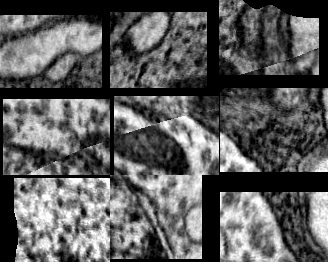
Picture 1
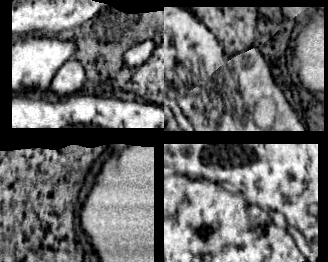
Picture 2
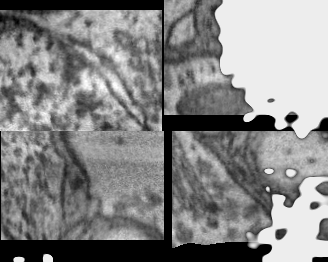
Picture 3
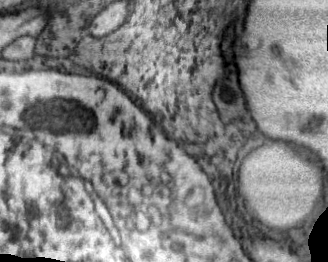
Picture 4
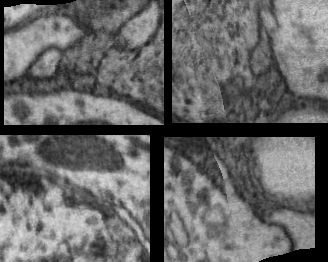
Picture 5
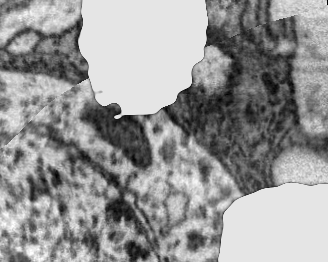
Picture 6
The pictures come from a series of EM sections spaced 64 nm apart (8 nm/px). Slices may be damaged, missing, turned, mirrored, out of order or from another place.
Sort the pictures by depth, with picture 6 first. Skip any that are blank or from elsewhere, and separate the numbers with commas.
6, 1, 5, 4, 3, 2

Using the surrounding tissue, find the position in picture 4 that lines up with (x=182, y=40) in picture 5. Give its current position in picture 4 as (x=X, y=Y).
(x=150, y=30)

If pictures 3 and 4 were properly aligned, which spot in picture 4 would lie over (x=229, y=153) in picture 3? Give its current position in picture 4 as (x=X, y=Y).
(x=217, y=173)

